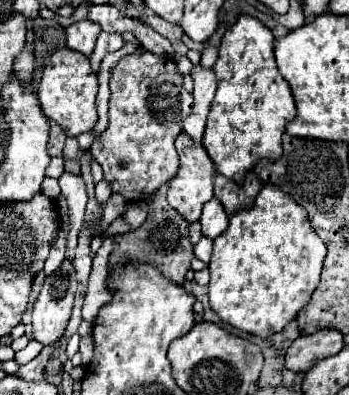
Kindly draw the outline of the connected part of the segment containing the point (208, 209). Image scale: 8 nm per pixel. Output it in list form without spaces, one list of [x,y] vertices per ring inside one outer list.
[[[211,198],[205,206],[203,206],[203,214],[201,214],[201,230],[205,236],[209,238],[217,238],[225,228],[227,228],[227,220],[229,216],[225,214],[223,204],[219,204],[217,198]]]

